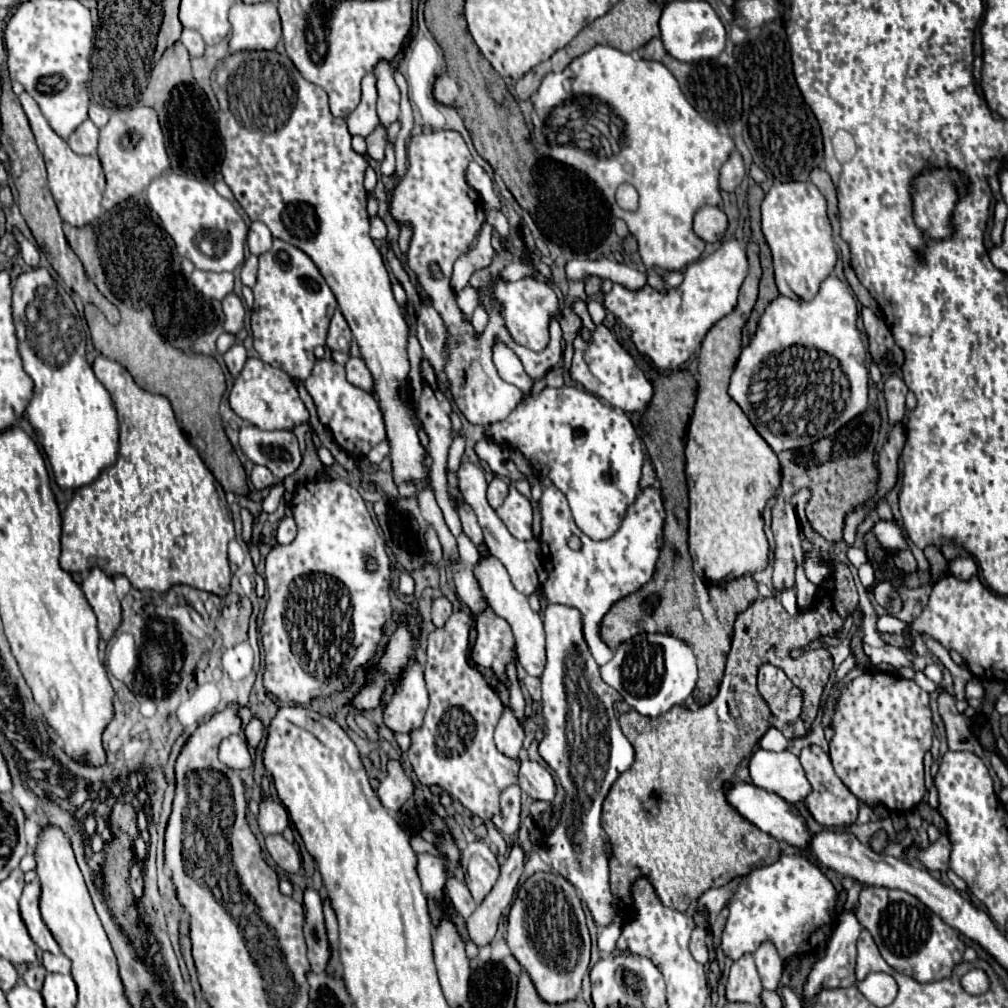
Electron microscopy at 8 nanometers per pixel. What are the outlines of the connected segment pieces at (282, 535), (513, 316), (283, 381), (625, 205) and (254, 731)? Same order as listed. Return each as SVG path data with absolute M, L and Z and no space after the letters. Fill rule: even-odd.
M291 516L283 518L279 522L279 528L277 528L277 542L279 544L291 544L295 538L295 532L297 532L297 526L295 526L293 518Z
M527 278L519 282L507 282L507 280L495 280L491 284L491 300L501 304L501 318L505 322L505 328L509 330L511 338L533 352L541 352L549 344L549 322L559 314L559 298L555 290L539 280Z
M249 358L241 376L235 380L235 386L229 396L231 408L237 416L247 420L249 424L259 426L261 430L291 430L297 424L309 420L309 412L299 398L297 386L293 384L291 376L271 364L265 364L259 358Z
M621 184L617 188L617 204L623 210L637 210L637 202L639 202L639 194L637 194L637 190L633 186Z
M253 718L247 728L245 728L245 736L247 736L247 742L251 748L257 748L257 744L261 742L263 738L263 722L259 718Z

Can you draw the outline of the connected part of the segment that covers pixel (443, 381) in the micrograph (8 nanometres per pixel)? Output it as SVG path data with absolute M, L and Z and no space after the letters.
M421 302L421 314L417 316L417 336L423 346L425 360L435 370L439 390L447 392L449 382L445 376L445 362L447 362L445 342L449 334L447 334L447 326L443 324L439 312L433 306L425 306L425 302Z

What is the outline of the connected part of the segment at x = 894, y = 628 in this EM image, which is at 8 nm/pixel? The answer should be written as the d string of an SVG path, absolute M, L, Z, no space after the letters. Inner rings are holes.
M889 614L881 616L877 626L879 626L881 632L895 632L895 634L901 634L903 630L907 630L907 626L905 626L901 620L897 620L895 616L889 616Z

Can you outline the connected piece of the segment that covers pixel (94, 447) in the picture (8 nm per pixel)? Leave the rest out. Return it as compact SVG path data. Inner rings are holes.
M35 268L15 280L13 322L23 370L33 380L27 420L51 462L57 486L61 490L87 486L117 460L119 422L109 392L85 360L85 340L67 340L75 338L69 330L77 330L77 308L45 268Z

